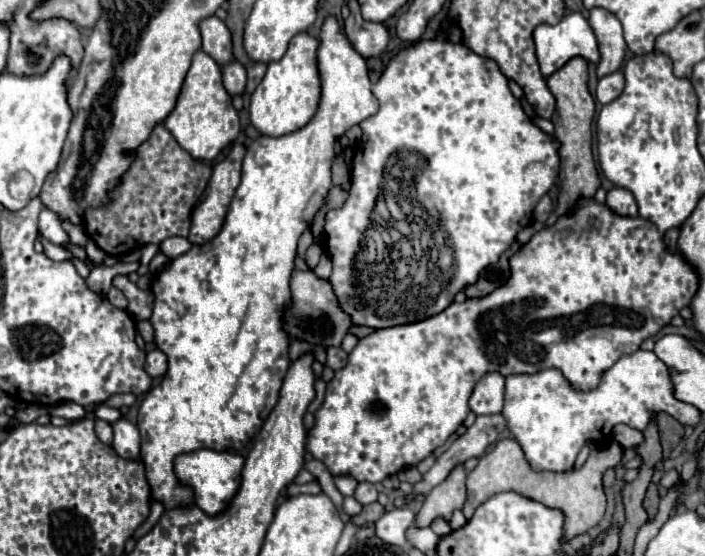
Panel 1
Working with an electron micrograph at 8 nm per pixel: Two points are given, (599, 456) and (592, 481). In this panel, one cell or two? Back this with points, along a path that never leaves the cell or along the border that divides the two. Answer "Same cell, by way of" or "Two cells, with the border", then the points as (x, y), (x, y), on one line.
Same cell, by way of (594, 469)

